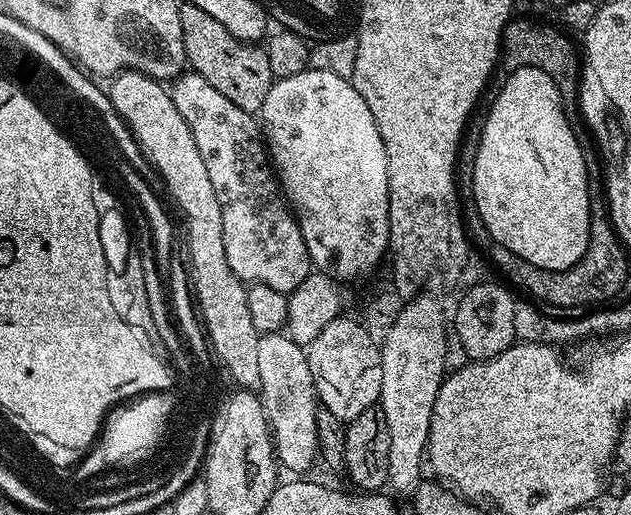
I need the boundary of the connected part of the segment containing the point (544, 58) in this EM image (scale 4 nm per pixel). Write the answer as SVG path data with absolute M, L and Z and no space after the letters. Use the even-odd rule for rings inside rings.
M527 18L521 19L520 22L512 20L503 30L501 50L506 57L508 54L511 58L519 58L515 60L525 60L528 66L541 68L541 72L545 72L551 78L553 84L557 84L559 95L563 98L563 108L567 112L568 120L575 124L580 121L577 91L581 73L581 58L577 53L576 43L574 46L566 38L568 35L558 25L556 26L546 26L543 22L530 22ZM575 50L577 55L575 55Z

